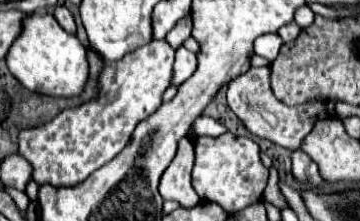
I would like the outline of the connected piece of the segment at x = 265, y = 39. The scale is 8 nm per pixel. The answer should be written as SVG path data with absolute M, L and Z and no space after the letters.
M265 34L255 40L255 54L265 56L267 60L275 60L281 48L281 38L277 34Z

